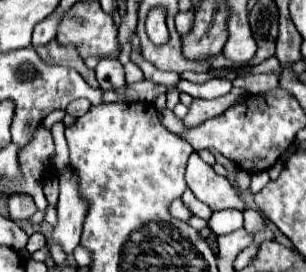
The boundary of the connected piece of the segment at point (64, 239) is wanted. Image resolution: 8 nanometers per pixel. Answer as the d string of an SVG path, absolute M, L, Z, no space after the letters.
M66 170L60 176L60 200L58 200L58 224L52 232L54 244L62 246L64 254L70 256L72 250L80 244L82 222L86 216L86 202L80 198L76 186L76 174Z

